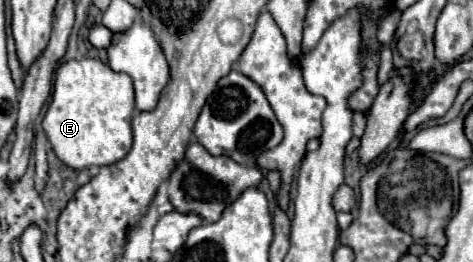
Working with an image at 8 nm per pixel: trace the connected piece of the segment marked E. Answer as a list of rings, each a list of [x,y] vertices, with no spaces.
[[[98,58],[62,62],[56,70],[52,102],[42,128],[56,156],[70,168],[106,166],[122,160],[132,146],[130,118],[134,112],[134,88],[126,74],[114,72]]]

